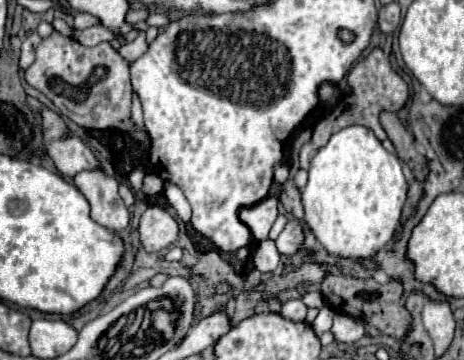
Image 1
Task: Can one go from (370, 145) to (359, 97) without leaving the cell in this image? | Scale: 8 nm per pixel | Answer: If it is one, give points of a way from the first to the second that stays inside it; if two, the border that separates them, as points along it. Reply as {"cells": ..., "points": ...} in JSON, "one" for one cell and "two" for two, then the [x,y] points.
{"cells":"two","points":[[307,171],[316,152],[321,147],[324,147],[337,131],[345,127],[364,125],[371,129],[377,136],[377,139],[382,142]]}

